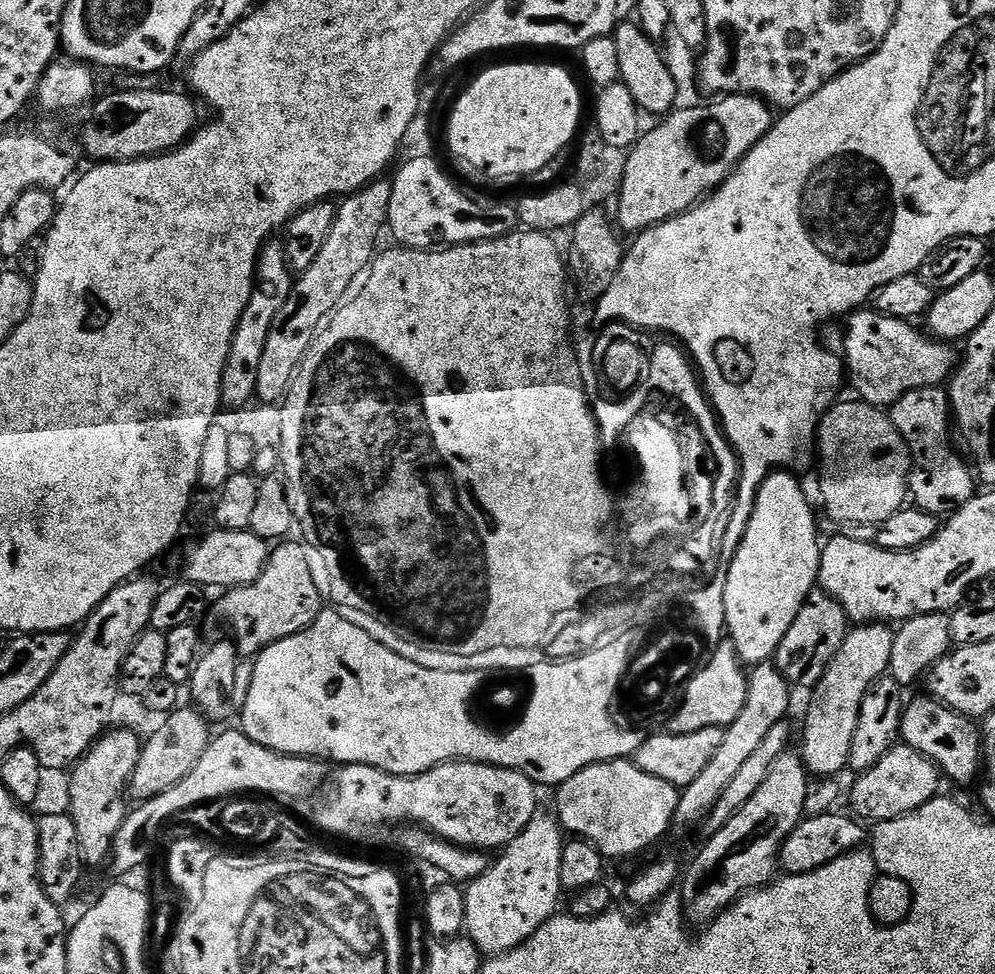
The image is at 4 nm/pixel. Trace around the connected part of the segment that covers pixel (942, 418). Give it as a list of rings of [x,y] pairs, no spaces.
[[[943,387],[910,390],[890,406],[890,415],[898,434],[906,442],[912,456],[912,472],[908,476],[910,500],[923,512],[947,513],[977,495],[977,477],[963,455],[952,449],[948,441],[950,428],[950,396]]]

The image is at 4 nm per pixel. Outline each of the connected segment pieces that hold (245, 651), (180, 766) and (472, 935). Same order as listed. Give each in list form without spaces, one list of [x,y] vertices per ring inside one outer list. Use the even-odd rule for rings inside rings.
[[[280,542],[271,549],[268,565],[254,583],[241,588],[229,588],[221,595],[224,597],[220,600],[220,616],[232,623],[231,635],[240,649],[241,657],[255,657],[274,642],[304,631],[322,611],[322,589],[312,577],[309,553],[301,550],[292,568],[286,545]]]
[[[177,707],[167,713],[161,719],[164,721],[153,730],[152,737],[143,741],[138,766],[134,768],[130,785],[130,796],[131,799],[133,796],[133,801],[152,800],[158,794],[170,790],[175,784],[182,782],[182,778],[186,778],[186,774],[190,774],[190,770],[198,766],[198,758],[206,754],[206,746],[210,739],[209,721],[204,713],[195,707],[184,707]]]
[[[538,810],[534,818],[510,842],[507,848],[499,853],[500,856],[476,880],[464,888],[466,898],[466,935],[476,943],[485,957],[501,956],[504,952],[514,950],[520,944],[525,944],[550,917],[557,915],[562,895],[562,850],[566,833],[560,827],[559,819],[551,811]]]

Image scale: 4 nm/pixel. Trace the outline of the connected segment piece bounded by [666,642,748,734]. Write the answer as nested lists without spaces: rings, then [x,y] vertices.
[[[722,642],[718,646],[718,654],[708,670],[701,673],[695,684],[692,684],[680,705],[672,713],[668,721],[667,731],[674,734],[694,734],[694,730],[703,728],[728,727],[738,714],[742,714],[742,702],[746,702],[748,689],[748,672],[731,642]]]

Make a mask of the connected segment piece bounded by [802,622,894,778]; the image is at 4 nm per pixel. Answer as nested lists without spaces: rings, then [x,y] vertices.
[[[887,623],[861,624],[849,631],[842,642],[842,650],[834,654],[826,674],[811,689],[808,713],[804,716],[804,766],[816,778],[832,778],[835,772],[845,771],[850,758],[850,742],[862,710],[862,698],[874,681],[888,671],[894,632]]]

